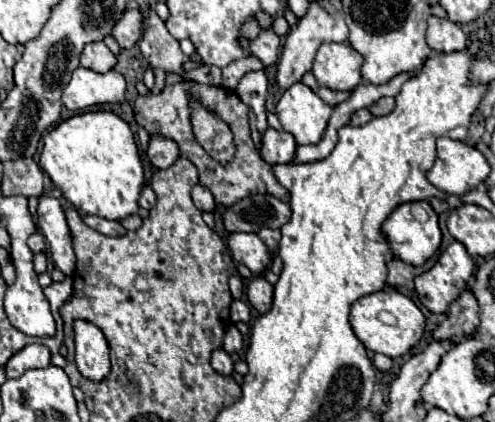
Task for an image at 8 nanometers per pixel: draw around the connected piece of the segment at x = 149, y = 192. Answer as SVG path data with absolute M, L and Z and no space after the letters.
M144 186L144 188L142 188L142 194L140 194L140 206L142 206L144 210L150 210L154 204L156 204L156 194L154 194L154 190L152 190L150 186Z

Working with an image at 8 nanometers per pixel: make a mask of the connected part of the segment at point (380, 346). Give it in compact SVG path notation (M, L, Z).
M386 288L356 300L350 310L350 324L358 340L368 350L386 354L390 358L398 358L412 350L424 334L424 314L408 296L400 294L394 288Z

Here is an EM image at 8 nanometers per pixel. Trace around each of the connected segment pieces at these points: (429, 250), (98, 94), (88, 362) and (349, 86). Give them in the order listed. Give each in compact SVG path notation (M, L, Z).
M427 201L400 204L384 222L384 234L388 236L390 248L394 250L396 258L400 258L408 264L414 264L414 266L424 264L432 254L435 254L439 250L442 240L438 214Z
M76 68L70 82L62 90L62 104L68 110L84 110L92 104L122 102L126 82L116 70L98 74L88 68Z
M84 322L84 342L76 342L76 364L88 380L102 380L110 372L108 344L98 326Z
M322 42L314 58L316 80L332 90L354 90L362 82L362 56L346 42Z

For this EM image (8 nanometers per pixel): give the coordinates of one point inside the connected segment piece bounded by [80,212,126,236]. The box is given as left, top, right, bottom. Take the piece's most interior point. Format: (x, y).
(109, 227)

